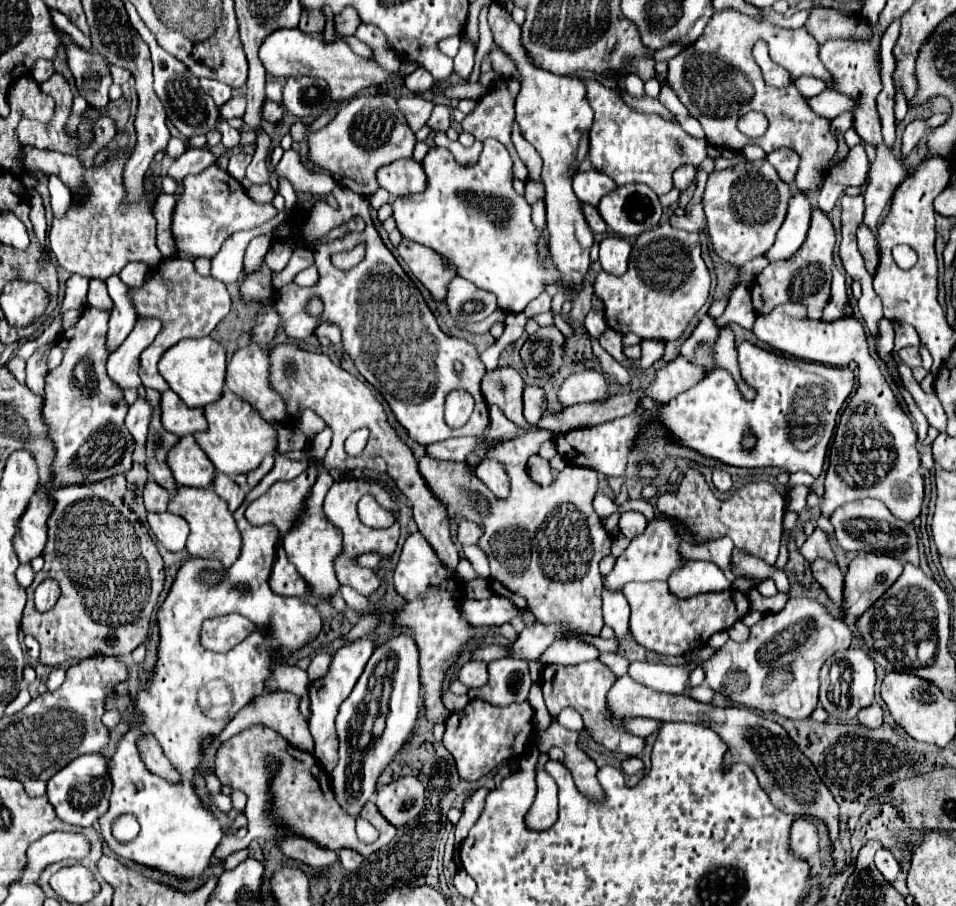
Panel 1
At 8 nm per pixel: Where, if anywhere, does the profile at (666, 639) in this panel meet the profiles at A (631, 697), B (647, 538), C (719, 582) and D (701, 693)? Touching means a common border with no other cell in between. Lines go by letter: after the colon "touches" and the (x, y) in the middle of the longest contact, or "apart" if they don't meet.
A: apart
B: touches (644, 581)
C: touches (693, 594)
D: apart

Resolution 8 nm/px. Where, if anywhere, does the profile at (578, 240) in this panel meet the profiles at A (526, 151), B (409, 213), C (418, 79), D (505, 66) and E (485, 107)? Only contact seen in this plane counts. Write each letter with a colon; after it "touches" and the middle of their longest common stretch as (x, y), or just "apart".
A: touches (533, 146)
B: touches (555, 266)
C: apart
D: touches (509, 58)
E: touches (515, 99)

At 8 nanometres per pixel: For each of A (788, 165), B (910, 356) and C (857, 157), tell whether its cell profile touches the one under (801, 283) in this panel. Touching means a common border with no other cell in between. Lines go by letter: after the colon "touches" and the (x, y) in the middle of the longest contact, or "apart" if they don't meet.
A: apart
B: apart
C: touches (821, 208)

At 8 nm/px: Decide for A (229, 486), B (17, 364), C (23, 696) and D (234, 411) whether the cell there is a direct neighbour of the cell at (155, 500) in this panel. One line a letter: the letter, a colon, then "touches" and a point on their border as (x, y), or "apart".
A: apart
B: apart
C: apart
D: apart

